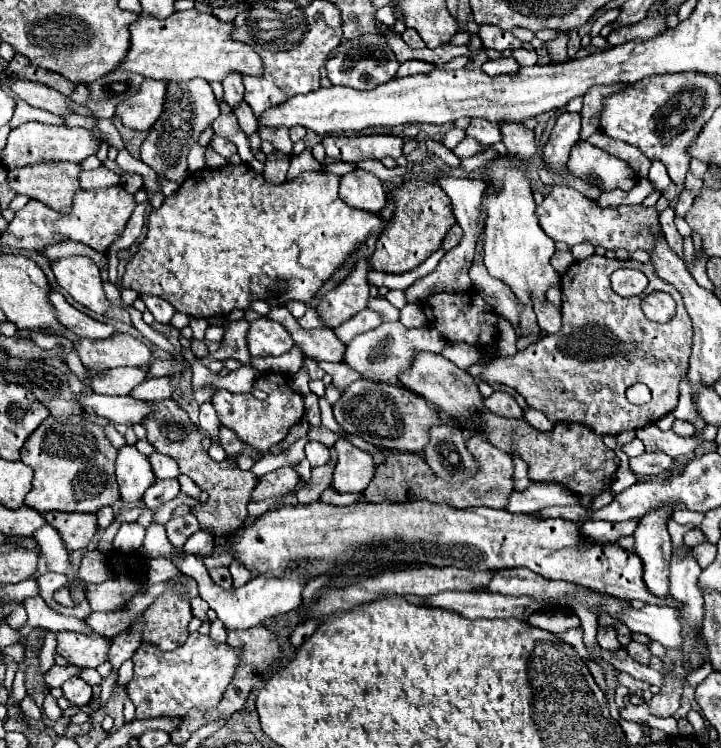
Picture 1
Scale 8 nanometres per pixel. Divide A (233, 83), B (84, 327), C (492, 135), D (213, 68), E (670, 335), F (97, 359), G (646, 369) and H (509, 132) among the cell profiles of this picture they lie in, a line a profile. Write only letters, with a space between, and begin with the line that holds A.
A
B
C
D
E G
F
H

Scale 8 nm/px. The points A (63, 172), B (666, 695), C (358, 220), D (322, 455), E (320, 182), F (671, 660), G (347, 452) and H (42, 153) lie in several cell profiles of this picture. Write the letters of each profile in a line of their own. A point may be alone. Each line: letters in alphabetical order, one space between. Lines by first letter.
A
B F
C E
D
G
H

